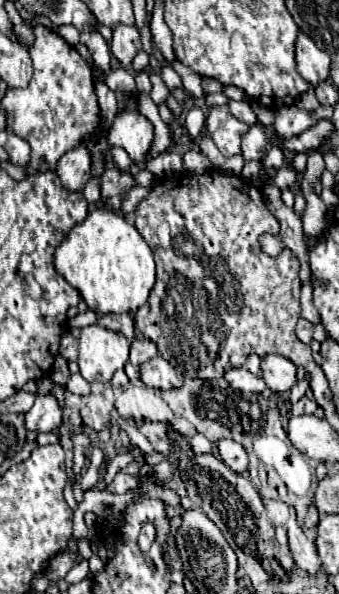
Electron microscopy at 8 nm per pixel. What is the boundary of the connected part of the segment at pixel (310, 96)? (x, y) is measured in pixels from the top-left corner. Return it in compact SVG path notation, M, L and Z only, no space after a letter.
M309 88L307 94L303 94L303 96L297 100L297 108L307 110L307 112L313 112L313 110L319 108L319 100L315 98L315 90L313 90L313 88Z

